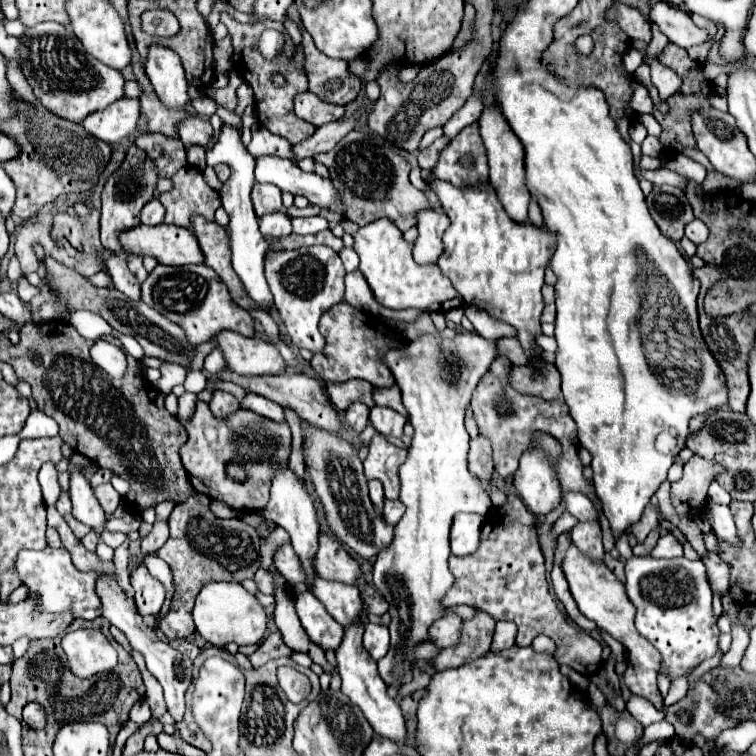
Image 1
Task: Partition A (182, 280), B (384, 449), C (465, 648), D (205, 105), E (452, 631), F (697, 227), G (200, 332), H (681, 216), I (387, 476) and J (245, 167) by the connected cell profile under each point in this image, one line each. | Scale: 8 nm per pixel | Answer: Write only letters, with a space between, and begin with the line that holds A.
A G
B I
C
D
E
F
H
J

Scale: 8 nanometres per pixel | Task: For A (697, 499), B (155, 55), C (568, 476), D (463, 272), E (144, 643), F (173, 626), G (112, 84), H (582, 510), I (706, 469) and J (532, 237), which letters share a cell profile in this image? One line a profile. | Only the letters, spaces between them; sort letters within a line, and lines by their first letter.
A I
B
C
D J
E
F
G
H

